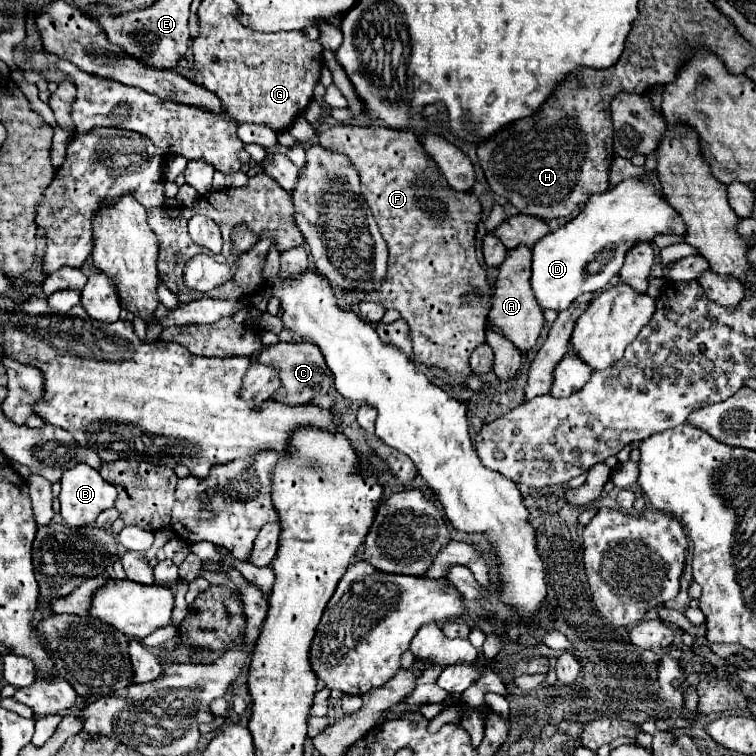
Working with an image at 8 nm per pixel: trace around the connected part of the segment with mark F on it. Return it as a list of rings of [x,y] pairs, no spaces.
[[[335,125],[319,135],[319,143],[337,153],[347,155],[353,161],[361,177],[361,189],[367,205],[371,207],[375,221],[389,247],[389,269],[379,291],[365,295],[361,301],[375,301],[385,309],[401,311],[401,317],[409,325],[409,337],[413,341],[413,355],[419,365],[445,369],[449,375],[443,381],[457,387],[457,399],[467,401],[473,391],[461,389],[463,379],[471,373],[469,357],[485,341],[489,303],[465,303],[463,295],[469,289],[487,289],[487,273],[479,265],[475,255],[475,231],[481,219],[479,199],[471,191],[455,191],[445,177],[437,171],[433,159],[425,153],[419,141],[413,141],[413,131],[391,127],[361,127],[361,125]]]

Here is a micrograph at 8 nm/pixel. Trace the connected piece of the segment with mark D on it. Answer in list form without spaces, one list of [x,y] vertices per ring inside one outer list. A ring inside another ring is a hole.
[[[627,179],[611,191],[591,197],[575,219],[535,243],[531,277],[533,295],[541,309],[563,311],[579,295],[603,289],[611,277],[619,273],[625,253],[637,241],[653,241],[657,233],[685,235],[685,231],[679,213],[657,195],[653,185]],[[589,263],[595,263],[595,273],[589,273]]]

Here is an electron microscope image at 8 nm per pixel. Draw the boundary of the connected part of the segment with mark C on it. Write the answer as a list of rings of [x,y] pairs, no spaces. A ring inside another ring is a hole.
[[[281,341],[277,345],[265,347],[257,355],[259,363],[263,365],[275,365],[279,367],[279,377],[281,377],[281,389],[277,389],[275,397],[283,403],[309,403],[315,397],[323,397],[329,393],[333,385],[331,369],[327,369],[327,363],[323,361],[323,355],[317,345],[311,345],[309,341],[297,341],[297,343],[287,343]]]

